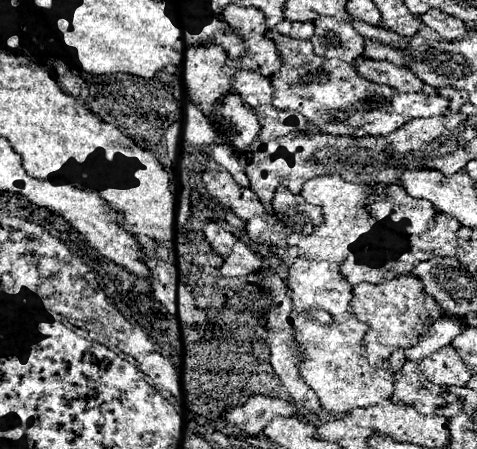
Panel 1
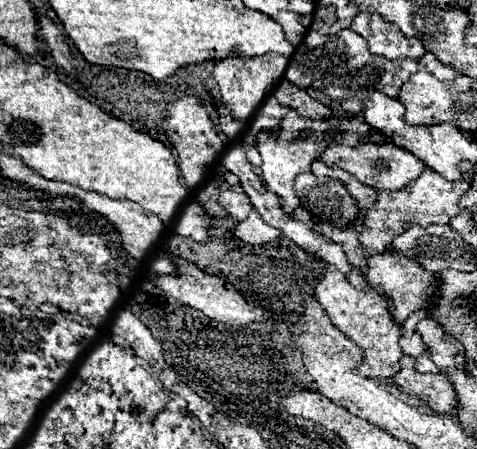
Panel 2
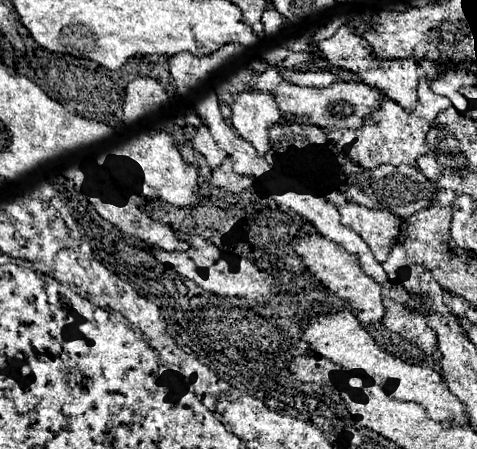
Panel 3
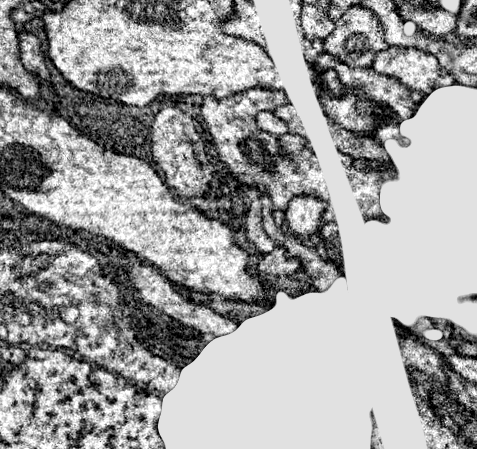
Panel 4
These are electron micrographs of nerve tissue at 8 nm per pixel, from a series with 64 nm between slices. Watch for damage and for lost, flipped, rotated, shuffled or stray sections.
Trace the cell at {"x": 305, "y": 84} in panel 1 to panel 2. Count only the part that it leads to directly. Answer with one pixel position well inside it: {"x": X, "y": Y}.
{"x": 340, "y": 70}

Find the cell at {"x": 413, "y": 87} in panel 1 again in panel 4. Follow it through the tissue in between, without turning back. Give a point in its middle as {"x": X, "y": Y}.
{"x": 418, "y": 71}

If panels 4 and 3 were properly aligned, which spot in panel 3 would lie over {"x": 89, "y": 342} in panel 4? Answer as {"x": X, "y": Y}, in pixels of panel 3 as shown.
{"x": 52, "y": 255}

